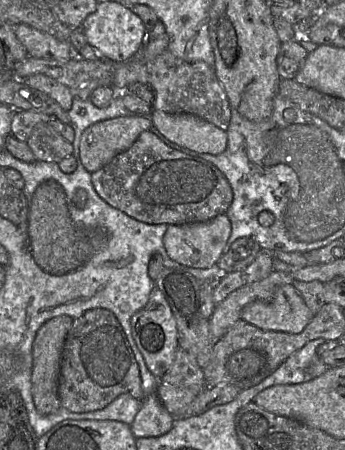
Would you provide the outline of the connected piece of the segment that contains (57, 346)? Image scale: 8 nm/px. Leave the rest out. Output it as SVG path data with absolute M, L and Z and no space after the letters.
M67 315L54 317L46 321L37 331L33 342L33 370L31 376L33 403L41 415L50 415L60 407L58 397L58 376L61 356L67 334L73 324L73 318Z

